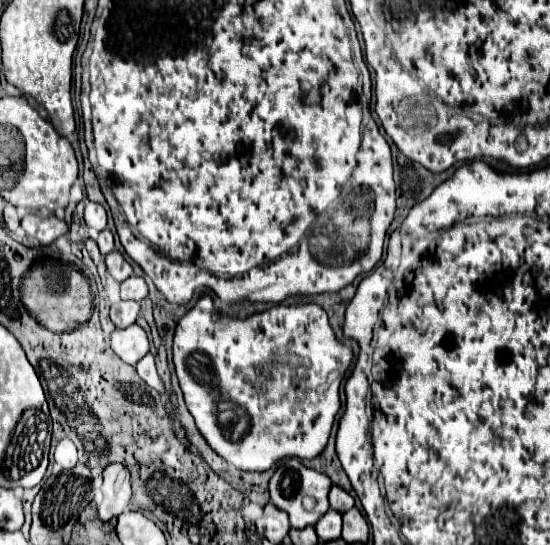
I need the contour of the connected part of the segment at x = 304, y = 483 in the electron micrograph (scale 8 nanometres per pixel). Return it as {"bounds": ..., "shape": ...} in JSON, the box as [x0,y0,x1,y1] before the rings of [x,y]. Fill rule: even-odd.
{"bounds":[269,459,331,529],"shape":[[[283,459],[277,463],[277,469],[269,481],[271,489],[271,501],[281,511],[289,513],[291,525],[295,529],[303,529],[307,525],[315,525],[329,509],[327,493],[331,489],[331,479],[323,473],[317,473],[309,467],[305,467],[299,459]]]}

